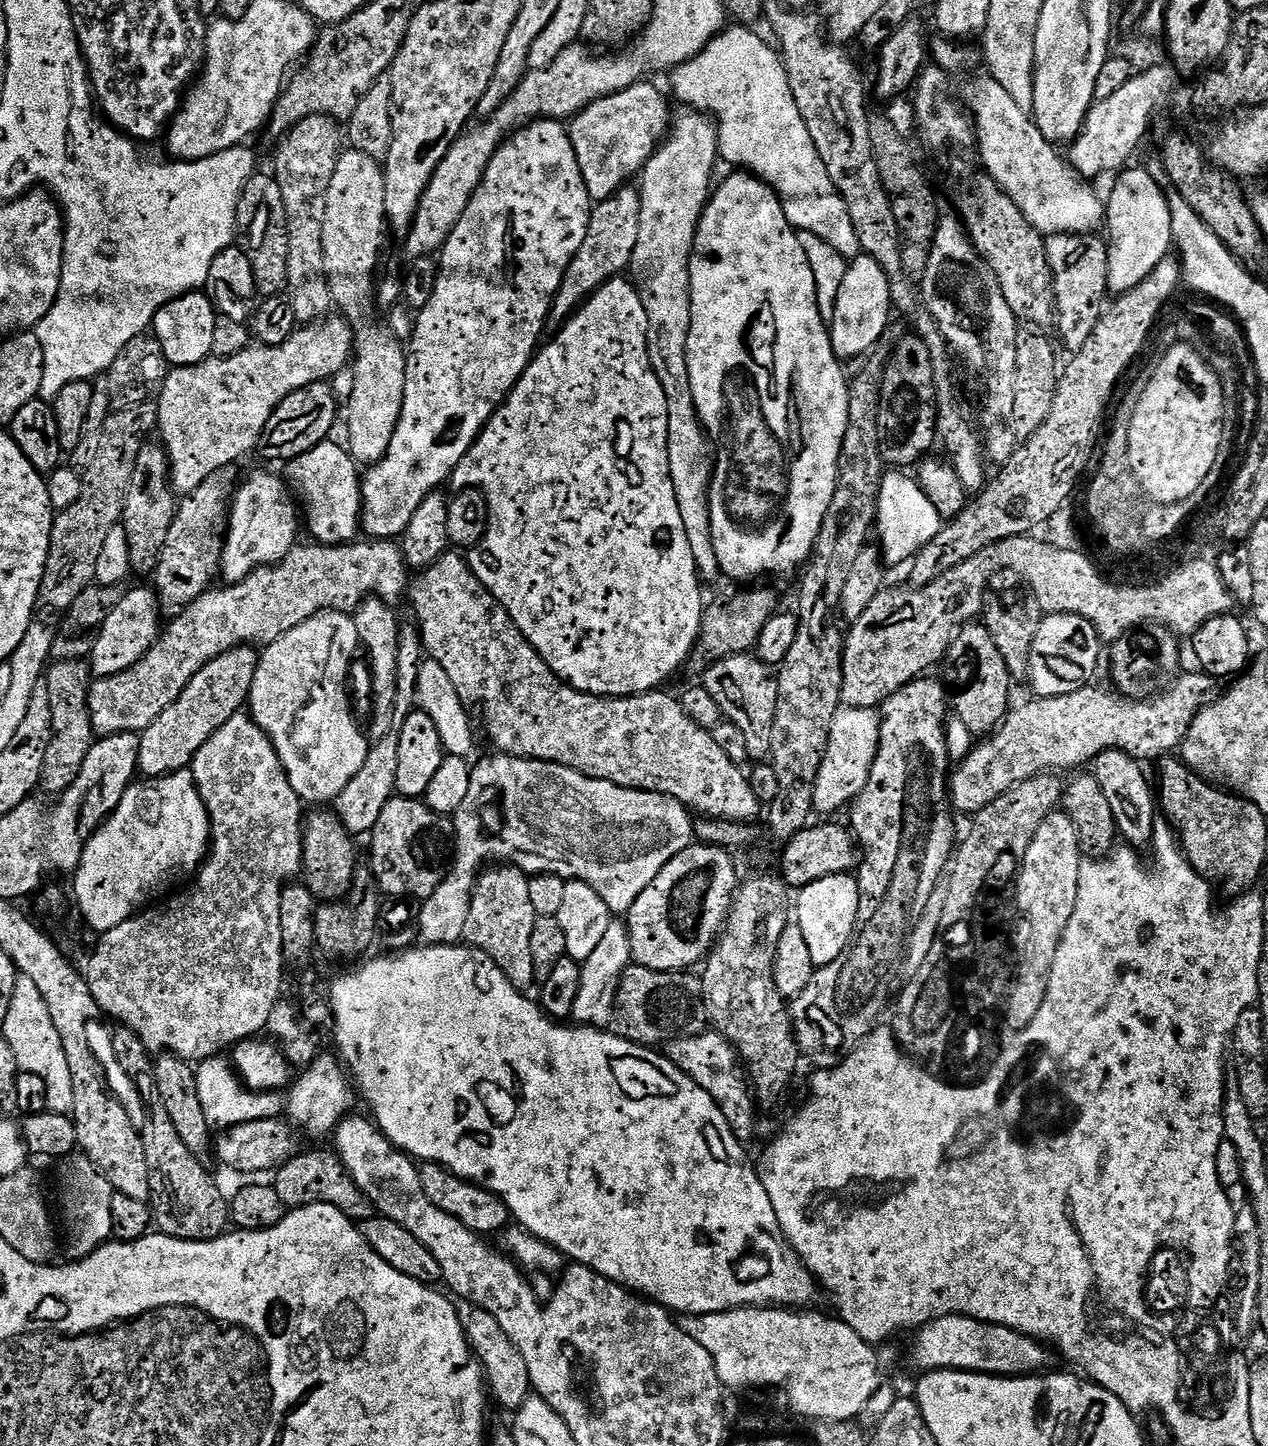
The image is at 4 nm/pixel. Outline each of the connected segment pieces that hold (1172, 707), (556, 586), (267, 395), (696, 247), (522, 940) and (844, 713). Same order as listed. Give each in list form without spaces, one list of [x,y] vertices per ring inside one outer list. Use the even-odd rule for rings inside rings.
[[[1185,671],[1183,674],[1177,675],[1176,679],[1168,685],[1167,688],[1156,693],[1155,696],[1146,700],[1133,700],[1127,696],[1117,694],[1115,691],[1109,690],[1107,692],[1104,688],[1092,688],[1093,686],[1085,686],[1074,690],[1070,694],[1062,694],[1061,696],[1041,696],[1039,698],[1031,698],[1025,704],[1020,704],[1011,709],[1008,715],[1005,716],[1004,721],[989,735],[987,738],[981,739],[979,743],[972,748],[971,752],[963,761],[958,764],[958,767],[951,773],[950,776],[950,804],[957,813],[975,814],[981,812],[986,806],[990,806],[990,802],[994,802],[994,798],[998,798],[1002,794],[1006,794],[1006,790],[1010,790],[1014,786],[1018,786],[1022,782],[1026,782],[1035,776],[1042,776],[1051,773],[1053,770],[1060,770],[1056,768],[1074,768],[1079,769],[1079,764],[1091,765],[1095,761],[1096,756],[1100,752],[1105,752],[1108,748],[1117,748],[1126,754],[1130,754],[1135,760],[1141,762],[1159,761],[1161,758],[1167,757],[1169,754],[1175,753],[1183,744],[1186,734],[1190,730],[1190,726],[1197,713],[1204,707],[1206,701],[1209,699],[1208,691],[1211,690],[1214,684],[1213,677],[1199,671],[1193,672]]]
[[[628,278],[607,280],[601,288],[596,289],[596,293],[593,296],[588,297],[584,305],[557,332],[560,333],[557,334],[556,340],[550,341],[548,345],[545,343],[533,355],[531,362],[528,363],[528,368],[521,374],[520,381],[514,385],[508,397],[504,400],[504,403],[489,418],[488,423],[481,428],[480,435],[472,443],[470,450],[462,458],[462,462],[458,462],[458,466],[452,471],[450,484],[453,484],[456,488],[477,488],[484,495],[484,500],[488,503],[488,516],[486,512],[486,527],[482,549],[484,548],[485,562],[492,564],[492,572],[483,573],[484,587],[508,611],[508,617],[512,619],[513,624],[516,625],[516,629],[527,638],[528,643],[545,660],[548,667],[551,668],[552,673],[559,676],[564,683],[570,685],[572,688],[577,688],[580,692],[588,692],[591,696],[637,696],[640,692],[654,692],[661,686],[664,686],[664,683],[683,664],[685,667],[686,661],[691,657],[692,650],[696,645],[696,639],[700,636],[700,618],[704,615],[706,604],[705,601],[700,601],[700,584],[702,585],[702,580],[698,575],[696,559],[690,550],[690,538],[686,538],[686,526],[682,526],[682,514],[678,510],[678,498],[674,494],[674,482],[670,478],[666,394],[662,390],[662,382],[658,382],[658,378],[650,366],[650,358],[648,357],[648,319],[646,318],[646,310],[642,306],[642,298],[639,292],[636,291],[635,283]]]
[[[343,318],[324,320],[309,328],[297,327],[289,340],[273,348],[255,347],[242,347],[239,352],[220,359],[209,358],[197,364],[176,366],[165,375],[158,393],[160,405],[156,408],[156,420],[160,423],[159,439],[164,445],[173,493],[187,494],[198,490],[214,470],[235,465],[235,460],[244,452],[248,431],[263,428],[272,411],[290,394],[319,385],[319,380],[328,380],[343,368],[345,371],[354,348],[354,329]]]
[[[736,170],[733,176],[728,176],[718,187],[711,193],[710,199],[704,206],[704,214],[700,217],[700,225],[696,228],[696,237],[692,243],[692,257],[690,258],[690,302],[692,303],[692,317],[690,318],[690,334],[686,342],[686,362],[688,363],[688,373],[690,374],[690,382],[693,384],[692,393],[694,394],[694,402],[696,403],[696,412],[700,415],[700,422],[704,426],[704,431],[714,441],[714,448],[720,451],[720,460],[715,461],[714,471],[712,474],[712,487],[708,489],[708,509],[710,510],[710,530],[712,531],[712,545],[714,546],[714,554],[716,562],[721,573],[724,572],[732,580],[756,580],[759,576],[768,576],[771,572],[792,572],[799,564],[807,565],[812,555],[812,548],[816,545],[818,534],[822,530],[822,522],[826,518],[826,510],[830,510],[830,502],[834,498],[834,490],[836,489],[836,475],[840,469],[840,451],[842,450],[842,442],[846,434],[846,422],[848,421],[848,385],[849,381],[844,380],[844,372],[842,361],[837,356],[836,351],[832,349],[832,333],[829,325],[822,318],[822,314],[818,310],[818,298],[816,297],[816,283],[814,282],[814,270],[810,270],[810,262],[806,258],[806,250],[802,250],[802,242],[800,241],[797,229],[793,228],[792,223],[784,216],[784,208],[780,205],[780,197],[764,183],[763,180],[751,175],[745,174],[743,171]]]
[[[492,866],[481,871],[472,889],[470,914],[466,914],[464,936],[498,965],[508,980],[521,990],[534,984],[534,966],[530,958],[530,934],[534,934],[537,914],[530,903],[529,877],[515,866]]]
[[[869,708],[843,709],[837,713],[828,728],[828,744],[824,749],[823,762],[816,775],[813,790],[813,809],[826,814],[840,809],[853,801],[862,791],[869,778],[871,766],[877,754],[880,717]]]

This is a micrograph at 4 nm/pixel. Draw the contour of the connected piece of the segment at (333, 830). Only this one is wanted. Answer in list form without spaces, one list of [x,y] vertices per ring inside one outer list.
[[[312,810],[303,821],[304,862],[302,880],[310,894],[320,902],[340,902],[352,890],[352,881],[358,874],[356,852],[352,849],[353,837],[345,831],[335,811]]]

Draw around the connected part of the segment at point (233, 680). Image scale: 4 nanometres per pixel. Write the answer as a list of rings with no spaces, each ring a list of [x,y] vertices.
[[[251,645],[234,647],[207,663],[187,683],[182,694],[139,735],[139,773],[147,779],[183,771],[217,728],[237,715],[252,691],[259,651]]]

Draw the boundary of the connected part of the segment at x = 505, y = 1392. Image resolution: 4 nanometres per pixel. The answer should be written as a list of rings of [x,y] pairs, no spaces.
[[[460,1302],[456,1304],[456,1312],[460,1315],[460,1324],[464,1327],[464,1337],[468,1339],[472,1355],[480,1362],[491,1399],[493,1396],[506,1411],[519,1413],[520,1407],[528,1401],[530,1395],[526,1362],[520,1352],[498,1326],[496,1319],[484,1308],[475,1308],[472,1304]]]

